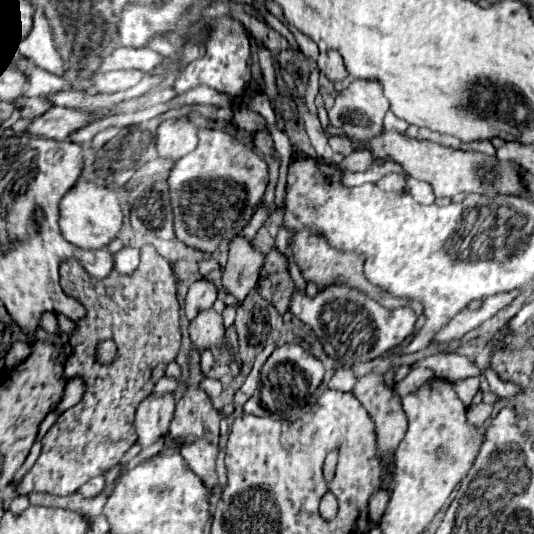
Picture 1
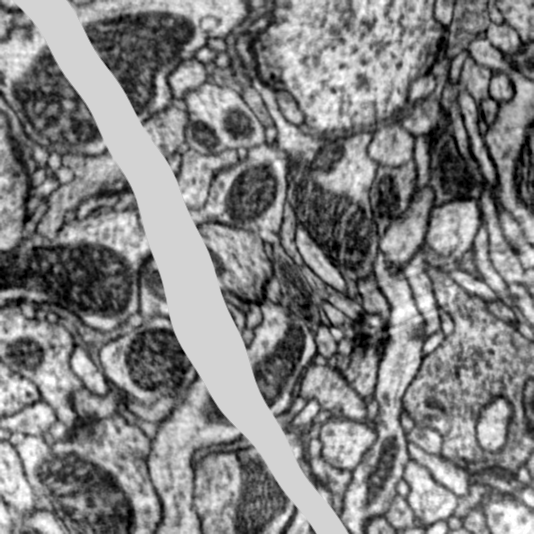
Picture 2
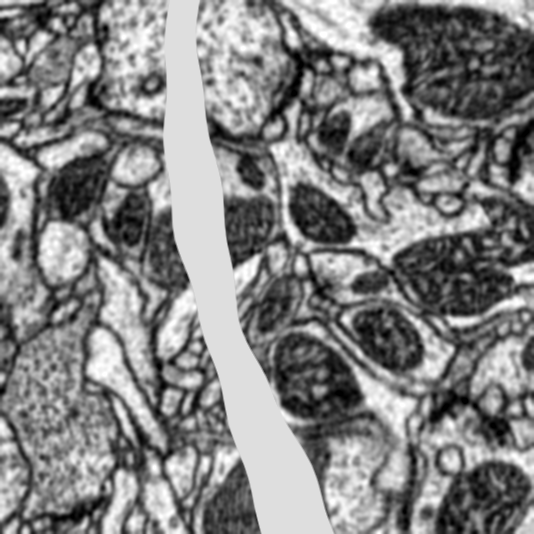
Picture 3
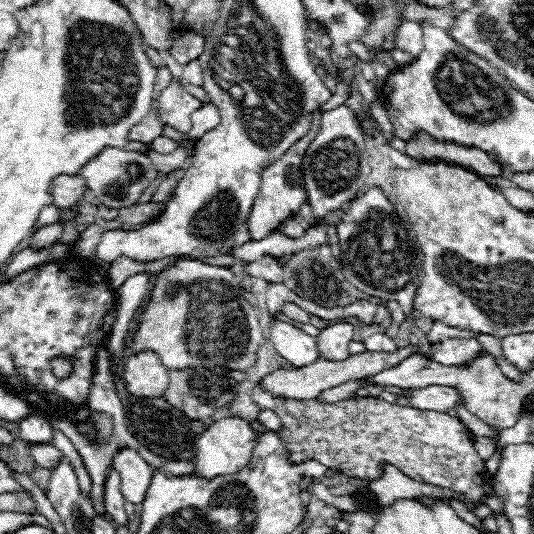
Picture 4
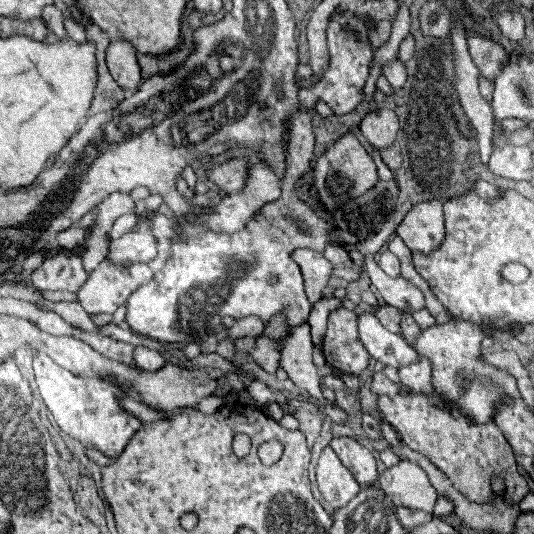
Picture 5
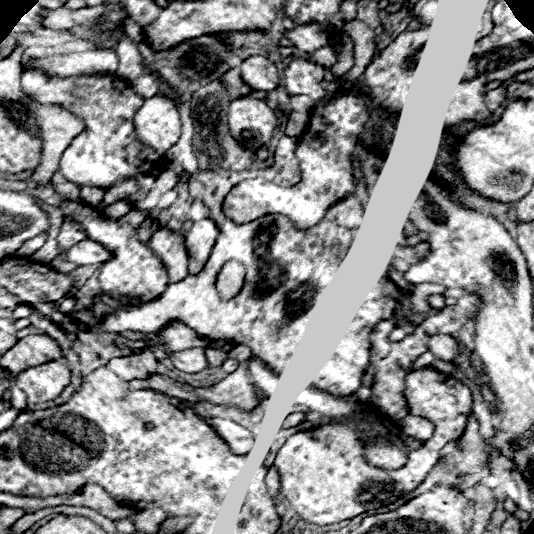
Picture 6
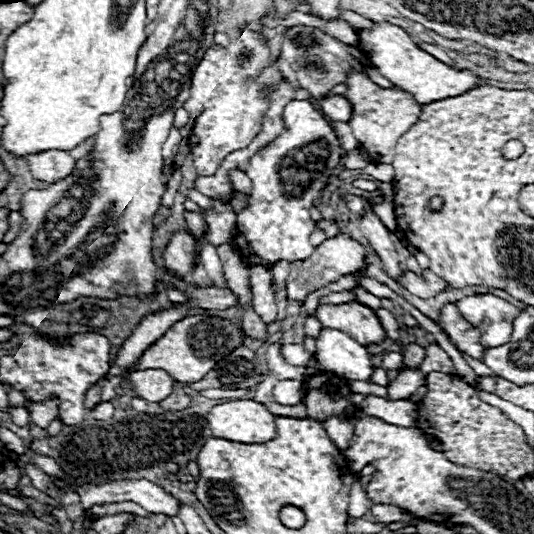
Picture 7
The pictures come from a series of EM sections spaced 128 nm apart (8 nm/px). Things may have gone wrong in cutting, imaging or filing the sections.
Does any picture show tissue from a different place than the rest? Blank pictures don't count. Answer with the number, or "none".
none

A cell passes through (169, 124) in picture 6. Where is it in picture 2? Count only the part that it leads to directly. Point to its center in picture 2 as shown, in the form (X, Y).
(453, 225)

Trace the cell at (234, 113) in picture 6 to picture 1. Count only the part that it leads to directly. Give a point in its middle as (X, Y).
(219, 186)

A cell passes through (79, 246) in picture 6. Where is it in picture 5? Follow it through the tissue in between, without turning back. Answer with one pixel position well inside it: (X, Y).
(391, 349)

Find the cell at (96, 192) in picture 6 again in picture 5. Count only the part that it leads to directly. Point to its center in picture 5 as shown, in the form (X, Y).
(423, 319)

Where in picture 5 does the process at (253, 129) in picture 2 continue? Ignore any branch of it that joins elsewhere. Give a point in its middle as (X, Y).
(122, 61)

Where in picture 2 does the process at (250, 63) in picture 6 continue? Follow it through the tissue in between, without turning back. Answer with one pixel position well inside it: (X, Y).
(389, 145)

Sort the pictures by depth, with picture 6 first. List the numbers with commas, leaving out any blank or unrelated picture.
6, 5, 7, 1, 4, 3, 2

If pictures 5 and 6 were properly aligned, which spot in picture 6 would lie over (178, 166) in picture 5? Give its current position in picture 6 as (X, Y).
(420, 245)

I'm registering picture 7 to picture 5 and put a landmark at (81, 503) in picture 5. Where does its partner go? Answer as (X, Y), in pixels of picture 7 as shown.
(499, 57)

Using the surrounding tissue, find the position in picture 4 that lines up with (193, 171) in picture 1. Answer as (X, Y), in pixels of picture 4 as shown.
(174, 348)

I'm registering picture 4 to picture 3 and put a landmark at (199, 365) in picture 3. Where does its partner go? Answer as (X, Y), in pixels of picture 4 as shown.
(343, 331)

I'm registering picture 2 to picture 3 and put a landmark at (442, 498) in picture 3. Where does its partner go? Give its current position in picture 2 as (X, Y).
(124, 485)

